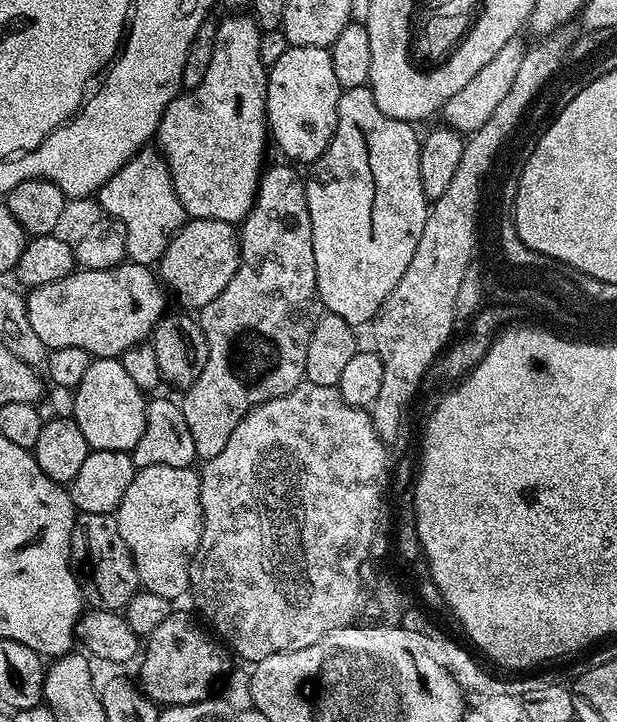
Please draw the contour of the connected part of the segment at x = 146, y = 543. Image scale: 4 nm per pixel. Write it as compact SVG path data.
M146 466L139 469L136 477L130 482L126 494L122 494L122 502L114 515L118 522L118 530L122 534L122 542L126 542L134 566L138 570L140 588L167 600L179 601L179 596L189 591L190 566L204 529L199 471L195 467L179 468L178 466Z

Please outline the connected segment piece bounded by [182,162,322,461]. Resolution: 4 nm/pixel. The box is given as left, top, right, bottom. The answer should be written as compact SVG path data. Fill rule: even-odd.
M269 163L264 171L261 172L260 185L256 191L256 200L248 212L248 217L239 225L240 265L234 274L234 278L230 278L230 282L226 282L226 290L222 290L222 294L218 294L218 298L214 298L214 302L210 302L206 307L199 309L198 312L200 325L206 334L208 357L206 358L206 366L202 366L202 374L198 374L196 381L183 393L182 407L186 418L186 426L190 426L190 434L194 437L194 450L201 461L218 458L218 454L222 454L222 449L226 447L230 434L234 434L234 426L238 426L238 422L242 422L242 418L249 410L257 408L259 404L267 400L282 398L282 394L290 394L290 390L294 390L299 384L305 383L306 346L310 346L310 334L314 334L314 326L318 326L320 321L322 305L320 295L316 289L314 242L312 241L312 227L310 226L310 206L306 206L305 177L303 175L299 176L295 172L297 169L291 163L280 163L284 164Z

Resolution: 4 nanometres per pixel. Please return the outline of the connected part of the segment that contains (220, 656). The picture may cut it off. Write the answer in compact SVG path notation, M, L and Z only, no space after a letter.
M173 615L162 629L164 644L150 645L148 653L146 648L138 680L145 694L157 705L193 704L207 700L212 683L216 679L219 681L229 671L229 653L225 645L207 627L204 628L199 628L188 616Z

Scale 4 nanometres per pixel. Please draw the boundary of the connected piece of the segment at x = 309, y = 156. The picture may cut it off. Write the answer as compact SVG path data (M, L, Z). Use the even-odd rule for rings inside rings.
M289 46L286 54L282 54L278 62L270 65L266 123L270 129L271 143L277 144L284 155L281 157L297 165L315 164L326 146L330 146L330 138L334 138L341 91L338 78L334 78L334 62L329 49L318 46Z

